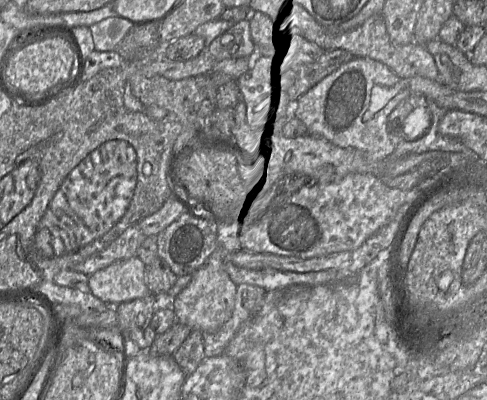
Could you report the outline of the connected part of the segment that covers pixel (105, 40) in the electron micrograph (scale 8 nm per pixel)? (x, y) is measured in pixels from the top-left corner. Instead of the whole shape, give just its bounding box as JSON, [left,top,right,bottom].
[89,17,135,51]

